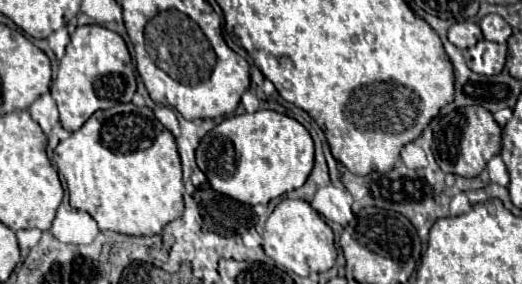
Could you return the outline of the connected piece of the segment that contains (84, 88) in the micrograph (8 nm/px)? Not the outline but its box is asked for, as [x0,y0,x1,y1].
[52,26,136,132]

